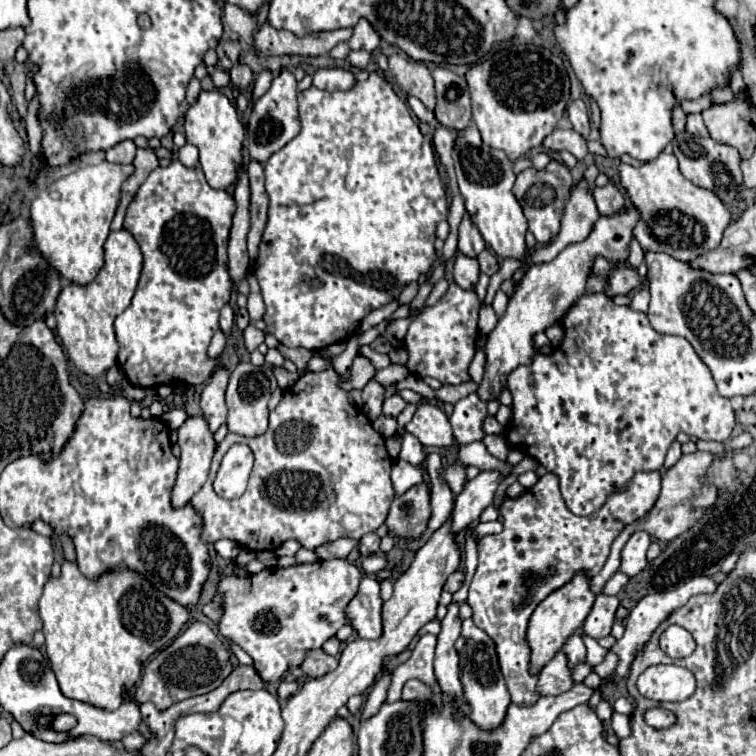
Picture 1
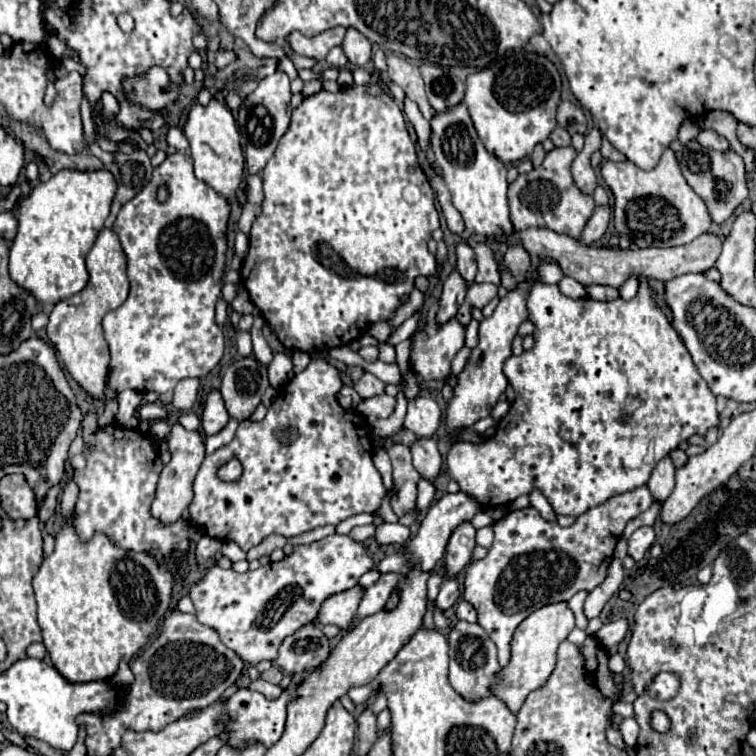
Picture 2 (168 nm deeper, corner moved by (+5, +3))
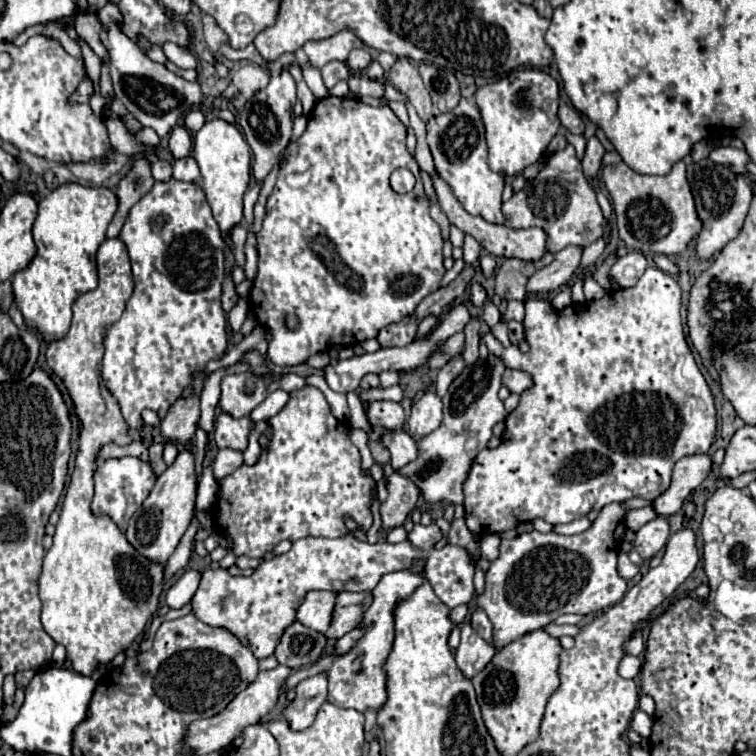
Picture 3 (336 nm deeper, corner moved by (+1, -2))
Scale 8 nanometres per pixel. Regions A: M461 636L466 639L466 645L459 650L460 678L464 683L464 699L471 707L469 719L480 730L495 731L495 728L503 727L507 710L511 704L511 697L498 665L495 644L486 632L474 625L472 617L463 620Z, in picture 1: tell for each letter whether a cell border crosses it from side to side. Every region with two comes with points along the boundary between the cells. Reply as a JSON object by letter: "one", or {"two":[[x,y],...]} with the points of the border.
{"A":"one"}

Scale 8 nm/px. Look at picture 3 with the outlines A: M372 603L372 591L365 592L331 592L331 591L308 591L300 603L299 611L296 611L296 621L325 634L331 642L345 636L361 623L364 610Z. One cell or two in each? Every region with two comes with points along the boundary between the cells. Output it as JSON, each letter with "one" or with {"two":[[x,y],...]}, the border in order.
{"A":{"two":[[338,593],[332,619],[325,634]]}}

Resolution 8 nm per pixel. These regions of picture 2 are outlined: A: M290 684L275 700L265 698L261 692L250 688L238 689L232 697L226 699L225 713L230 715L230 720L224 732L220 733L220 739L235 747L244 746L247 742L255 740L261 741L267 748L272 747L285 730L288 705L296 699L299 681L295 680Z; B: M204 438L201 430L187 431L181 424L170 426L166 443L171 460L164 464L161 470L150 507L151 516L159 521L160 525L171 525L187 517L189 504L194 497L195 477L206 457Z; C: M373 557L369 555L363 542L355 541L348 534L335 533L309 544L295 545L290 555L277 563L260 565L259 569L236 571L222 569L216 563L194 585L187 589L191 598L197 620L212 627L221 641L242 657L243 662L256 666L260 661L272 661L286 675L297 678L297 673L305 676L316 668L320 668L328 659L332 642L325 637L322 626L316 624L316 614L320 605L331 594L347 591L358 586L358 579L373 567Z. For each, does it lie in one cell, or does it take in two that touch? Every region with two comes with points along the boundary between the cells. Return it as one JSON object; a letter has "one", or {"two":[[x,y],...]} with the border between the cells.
{"A":"one","B":"one","C":{"two":[[315,624],[311,622],[303,624],[286,636],[278,646],[274,661]]}}

